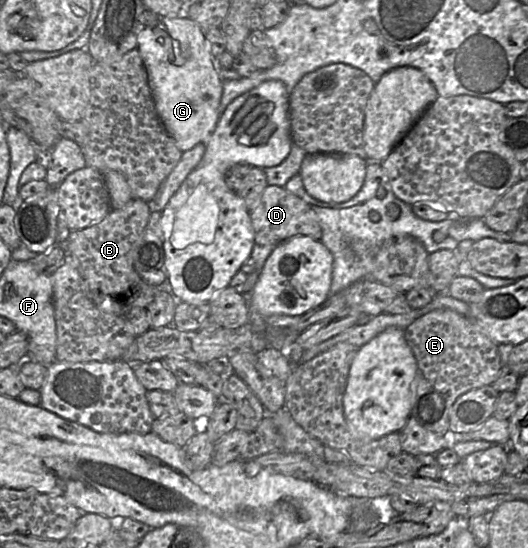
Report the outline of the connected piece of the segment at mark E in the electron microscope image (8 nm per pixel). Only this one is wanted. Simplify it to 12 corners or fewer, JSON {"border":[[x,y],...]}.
{"border":[[438,309],[404,331],[417,361],[410,416],[440,435],[456,399],[491,385],[498,345]]}

